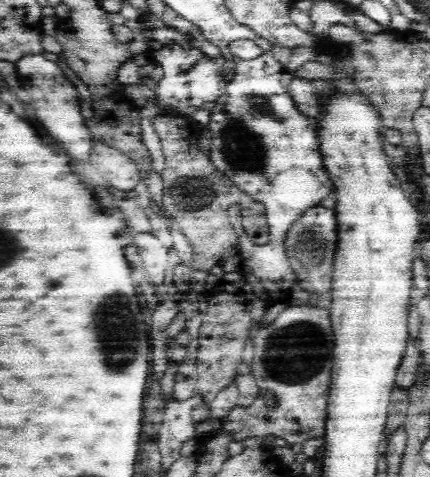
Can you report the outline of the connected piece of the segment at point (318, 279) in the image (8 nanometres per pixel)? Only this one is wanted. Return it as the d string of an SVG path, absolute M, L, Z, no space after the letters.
M312 208L304 216L300 216L286 234L284 246L286 256L298 276L298 284L310 294L322 294L332 288L332 264L336 258L336 212L330 208Z

